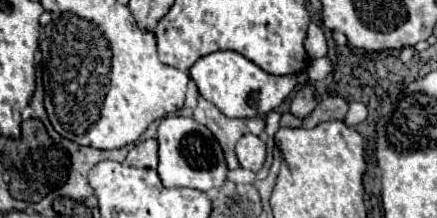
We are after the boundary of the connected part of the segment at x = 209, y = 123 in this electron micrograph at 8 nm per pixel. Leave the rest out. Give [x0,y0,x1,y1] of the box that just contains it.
[193,94,265,170]

